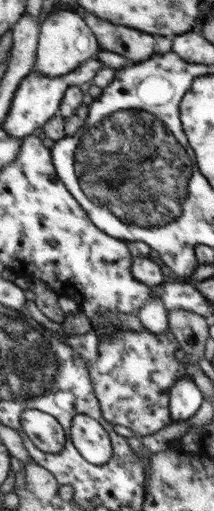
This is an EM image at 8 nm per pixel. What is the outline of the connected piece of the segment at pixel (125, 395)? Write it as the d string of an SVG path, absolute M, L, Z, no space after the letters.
M144 328L140 332L126 330L114 340L102 340L96 348L96 359L86 365L90 365L90 381L106 422L126 426L140 437L168 427L168 390L178 379L189 378L174 357L180 346L172 334L153 334Z

